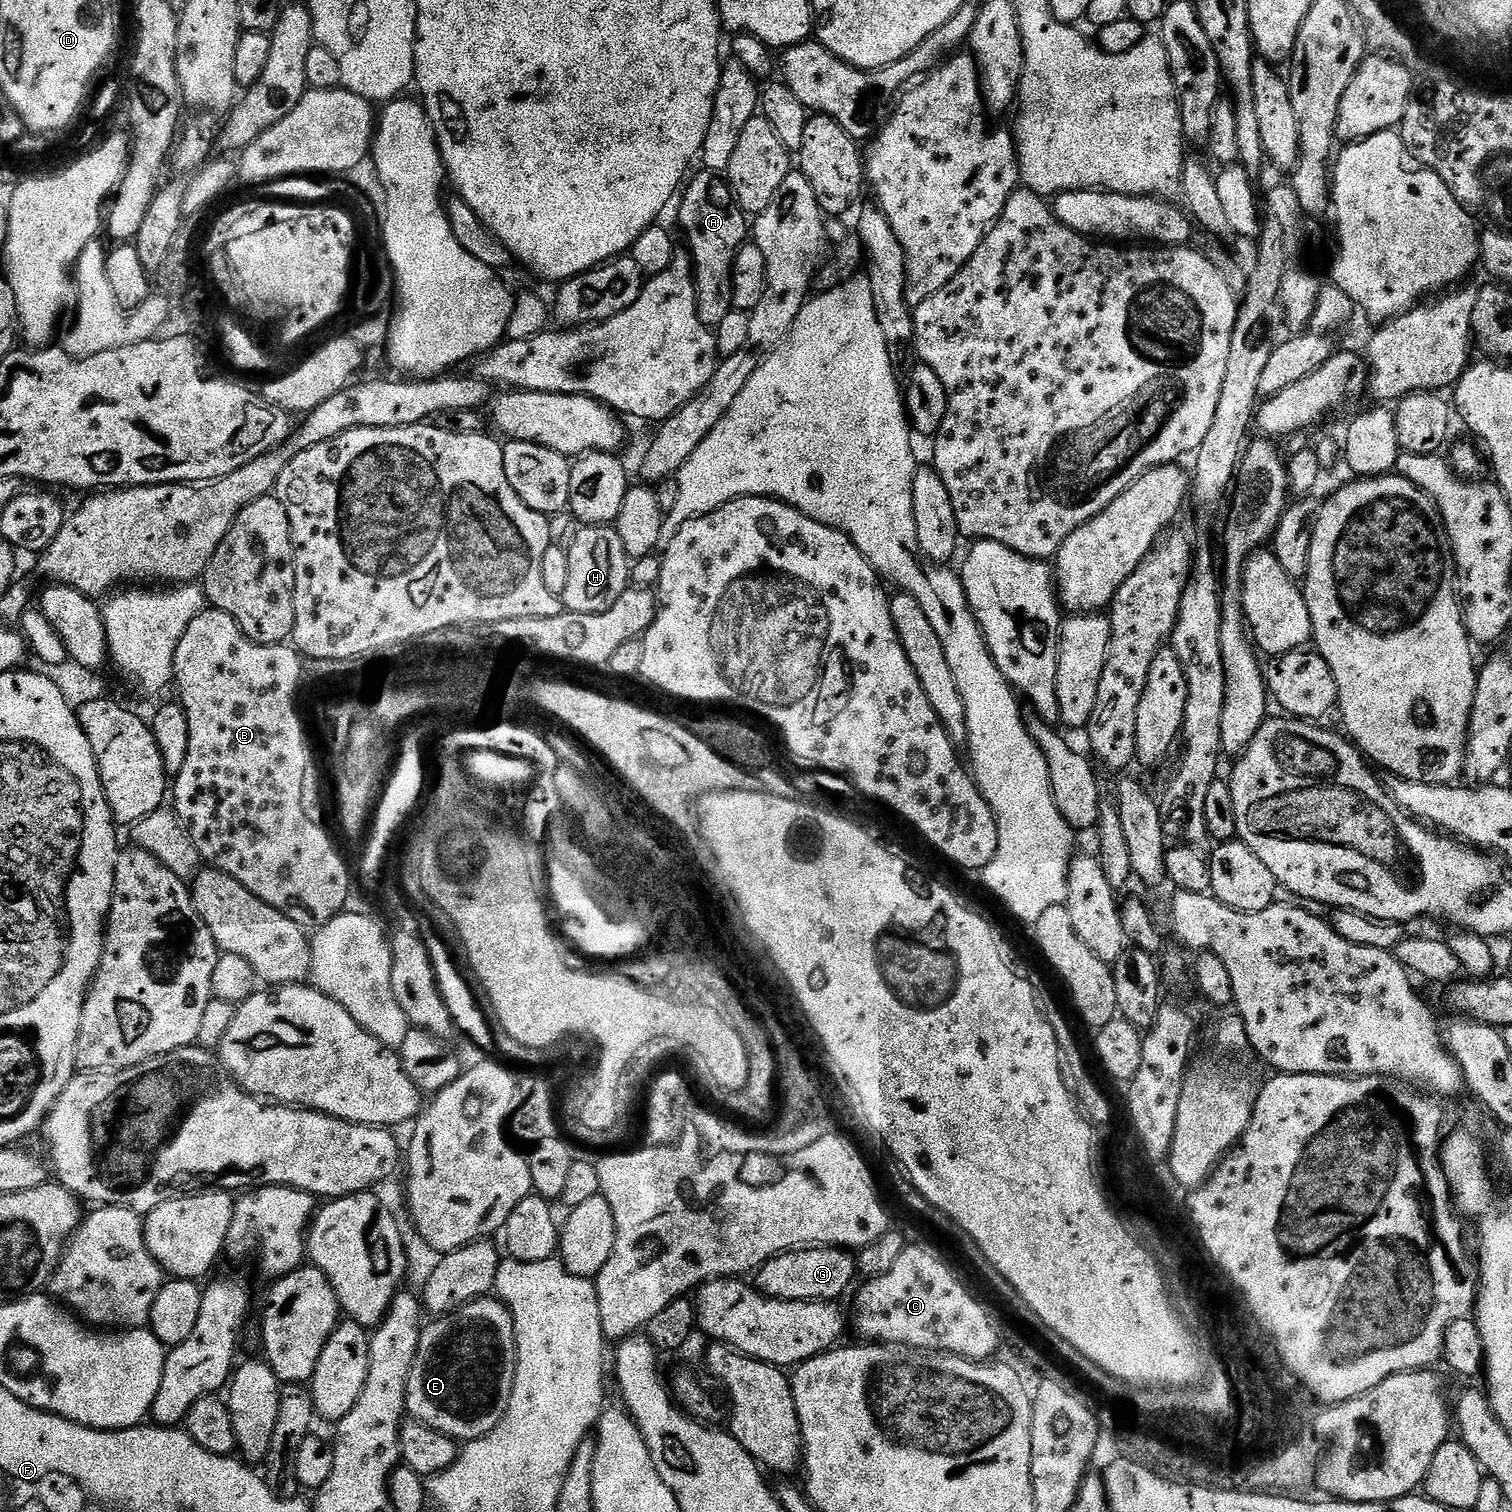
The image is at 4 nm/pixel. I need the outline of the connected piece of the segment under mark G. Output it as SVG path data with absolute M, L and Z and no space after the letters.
M805 1246L799 1250L783 1252L766 1261L755 1273L754 1284L764 1295L771 1300L826 1300L839 1301L840 1295L852 1284L852 1279L857 1279L858 1269L856 1256L851 1251L843 1248L825 1248L823 1246Z

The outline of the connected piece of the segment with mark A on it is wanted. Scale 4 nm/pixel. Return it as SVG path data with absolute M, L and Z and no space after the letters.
M700 170L700 173L694 176L687 181L679 197L680 228L688 239L686 248L692 258L692 271L696 278L698 318L702 318L702 322L706 325L715 326L722 322L722 318L726 318L728 312L733 311L732 263L740 248L749 239L750 220L732 197L732 189L728 187L727 179L723 175Z

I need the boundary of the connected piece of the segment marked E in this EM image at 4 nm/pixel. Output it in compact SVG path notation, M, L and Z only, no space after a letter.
M481 1298L479 1300L472 1300L456 1312L449 1312L447 1316L435 1317L431 1322L433 1324L425 1323L423 1325L416 1357L410 1370L408 1389L406 1390L407 1415L420 1424L425 1424L434 1430L438 1430L442 1434L451 1436L452 1439L457 1442L467 1442L469 1440L482 1438L487 1432L494 1430L494 1426L498 1426L498 1422L510 1402L510 1394L514 1386L514 1374L516 1373L516 1335L514 1334L514 1320L508 1312L508 1306L498 1298Z

